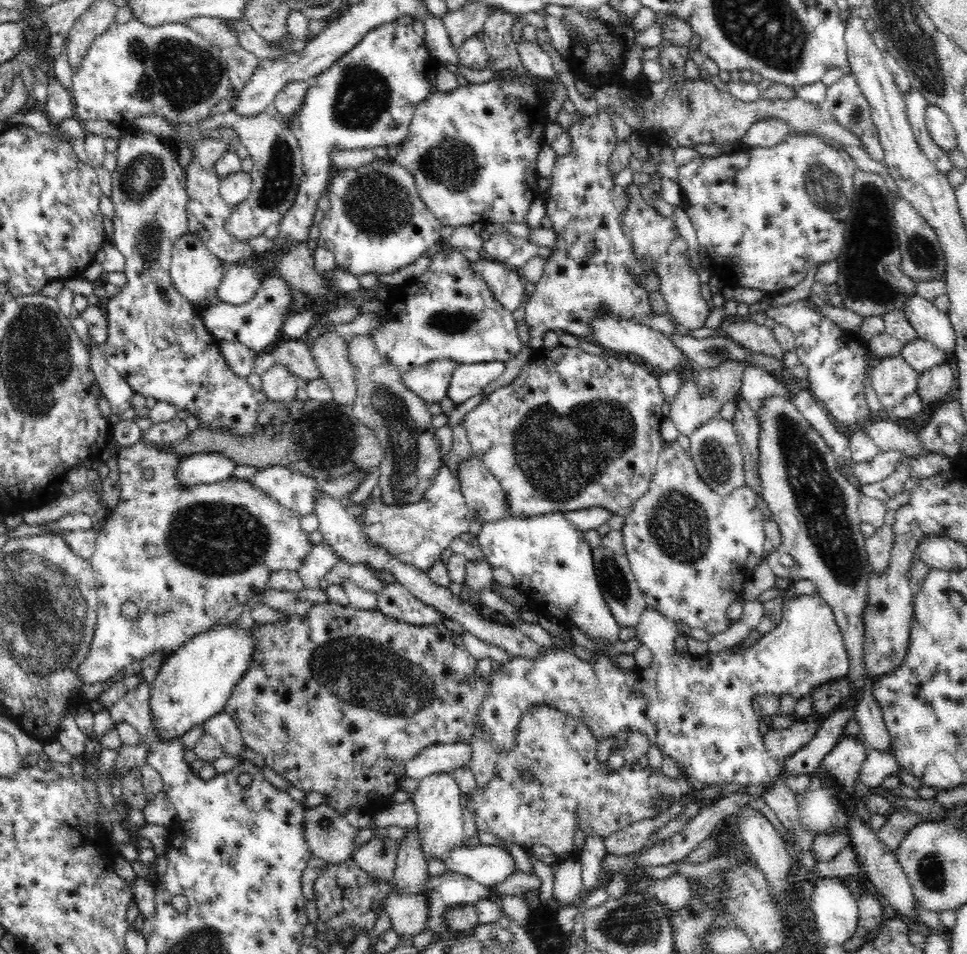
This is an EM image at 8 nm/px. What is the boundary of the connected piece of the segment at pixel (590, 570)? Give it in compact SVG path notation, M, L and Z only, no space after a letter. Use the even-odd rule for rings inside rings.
M552 512L530 518L504 518L482 523L478 542L495 569L507 568L528 602L536 602L549 615L575 626L587 638L610 644L619 640L620 625L613 617L599 587L594 555L585 533L575 528L564 513Z

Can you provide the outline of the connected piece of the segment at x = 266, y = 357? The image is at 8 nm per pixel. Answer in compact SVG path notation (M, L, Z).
M281 338L270 352L264 351L255 358L253 372L264 374L274 364L287 366L302 383L321 376L305 340Z

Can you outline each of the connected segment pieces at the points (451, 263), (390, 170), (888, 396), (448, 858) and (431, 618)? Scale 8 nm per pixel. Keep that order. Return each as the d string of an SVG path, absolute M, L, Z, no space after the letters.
M444 248L433 256L429 268L420 277L389 290L389 295L384 300L385 309L376 312L381 323L370 332L380 356L405 373L436 359L450 359L458 365L508 362L522 352L526 343L520 340L516 330L518 314L510 312L495 299L481 276L471 271L470 264L472 262L464 258L458 249Z
M372 162L360 168L337 169L326 196L331 207L325 211L319 226L320 235L317 246L324 247L334 253L337 268L344 269L356 276L374 272L392 274L413 264L428 247L441 239L443 224L420 198L415 178L404 167L394 163Z
M901 354L882 358L871 372L871 384L884 413L916 390L918 373Z
M465 846L453 848L441 858L448 871L464 875L487 887L504 882L517 868L515 858L497 846Z
M398 581L385 584L382 592L378 594L376 610L382 615L404 621L408 624L420 625L421 627L441 624L448 619L436 608L421 602L416 596L413 596Z

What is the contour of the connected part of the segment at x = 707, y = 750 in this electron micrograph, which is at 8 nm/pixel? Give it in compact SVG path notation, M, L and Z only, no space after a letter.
M817 593L812 594L811 596L797 596L791 595L785 599L783 603L783 608L781 609L781 622L776 628L772 629L769 633L761 634L760 638L751 646L742 649L741 651L733 652L732 648L725 649L718 654L707 654L694 656L688 652L684 654L678 654L674 652L673 644L675 643L675 637L678 635L676 630L676 623L674 621L668 620L664 615L660 615L658 610L648 606L647 610L644 610L644 613L641 615L640 620L636 626L636 635L639 638L641 644L646 645L653 655L653 661L645 668L636 666L632 670L622 670L615 666L614 663L606 655L603 655L600 651L596 650L595 660L588 661L580 659L576 654L572 653L568 646L557 648L544 648L544 652L536 658L536 660L528 660L527 658L520 658L518 656L510 656L509 661L506 664L497 665L496 669L490 676L490 692L486 694L486 700L482 702L482 706L478 708L478 716L476 716L476 726L480 725L482 729L486 729L489 733L489 740L493 742L496 746L496 751L498 754L506 752L508 749L514 748L516 740L516 727L520 722L522 715L528 708L532 708L536 705L548 704L552 707L556 707L580 721L584 721L588 725L588 730L592 731L593 736L597 737L597 741L600 742L603 739L617 735L617 732L620 730L626 730L632 734L632 731L640 731L643 734L648 736L651 746L656 746L661 750L662 755L668 755L672 759L676 760L682 774L686 777L696 778L704 784L744 784L746 785L760 785L762 787L762 796L761 798L765 800L766 804L774 810L776 816L778 816L780 822L784 825L786 830L789 830L795 840L800 845L801 853L799 854L799 860L797 861L799 866L804 866L806 870L809 870L810 874L814 873L814 868L818 864L818 859L814 857L814 851L812 851L812 842L814 842L814 833L812 831L806 831L800 823L800 815L798 815L798 804L800 800L804 798L804 794L808 792L808 786L810 786L810 775L798 775L792 776L783 776L783 768L781 767L781 761L772 758L768 753L766 746L764 745L764 736L761 732L758 731L759 716L756 715L755 710L753 709L753 698L756 695L761 695L762 693L768 693L772 695L782 696L782 694L791 694L792 698L795 698L797 701L803 696L811 696L811 692L821 684L827 683L828 681L838 680L847 676L850 672L850 659L848 658L848 653L846 650L846 643L844 643L844 637L842 636L842 631L838 628L838 623L834 617L832 608L826 604L826 602L818 595Z

